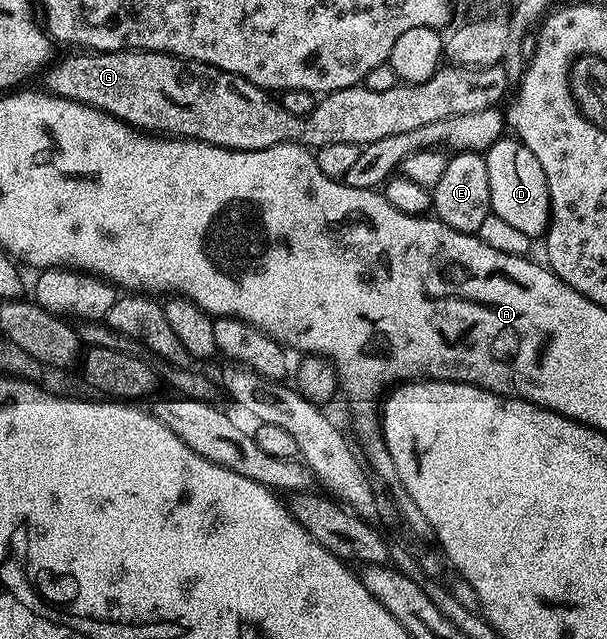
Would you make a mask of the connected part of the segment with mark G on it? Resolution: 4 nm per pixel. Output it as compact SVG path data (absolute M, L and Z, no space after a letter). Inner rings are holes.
M80 51L77 57L64 57L61 61L53 60L43 70L43 77L43 88L52 96L102 109L119 121L125 121L133 129L147 131L152 135L175 135L180 139L204 141L208 145L217 145L223 149L242 151L258 151L287 141L307 145L313 150L322 148L326 143L354 143L363 147L378 139L386 139L390 135L402 135L402 131L418 131L418 127L426 127L426 123L438 123L442 119L497 108L501 104L499 101L504 96L505 98L509 96L508 80L510 80L510 74L503 64L491 65L485 69L442 67L421 85L401 83L390 87L390 91L372 91L359 84L333 93L325 93L317 100L312 113L301 119L286 111L286 107L269 90L260 89L236 73L222 71L204 61L187 61L185 57L171 57L168 53Z

